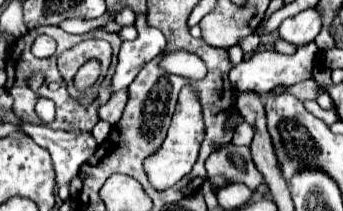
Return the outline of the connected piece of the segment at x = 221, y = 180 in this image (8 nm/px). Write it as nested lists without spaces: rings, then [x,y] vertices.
[[[226,144],[206,160],[208,180],[216,186],[226,186],[228,182],[244,182],[250,190],[262,184],[262,174],[256,170],[250,148]]]

